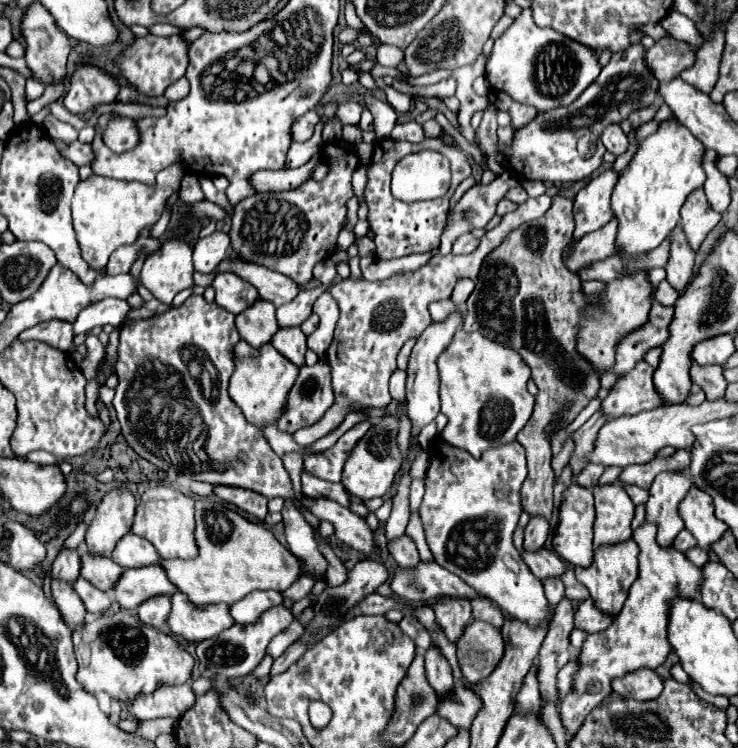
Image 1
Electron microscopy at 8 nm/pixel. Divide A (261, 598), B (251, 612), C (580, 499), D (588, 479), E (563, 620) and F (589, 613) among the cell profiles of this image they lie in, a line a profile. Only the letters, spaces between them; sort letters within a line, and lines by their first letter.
A B
C
D
E
F

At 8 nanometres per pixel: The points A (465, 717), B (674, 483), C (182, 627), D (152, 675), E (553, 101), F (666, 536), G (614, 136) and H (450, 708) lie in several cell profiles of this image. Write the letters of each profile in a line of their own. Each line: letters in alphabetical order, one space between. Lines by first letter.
A H
B F
C
D
E
G

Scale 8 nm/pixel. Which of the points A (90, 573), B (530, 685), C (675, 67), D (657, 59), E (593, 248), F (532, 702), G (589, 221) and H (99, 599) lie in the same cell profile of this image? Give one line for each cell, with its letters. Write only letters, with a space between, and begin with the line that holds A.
A
B F
C D
E
G
H

